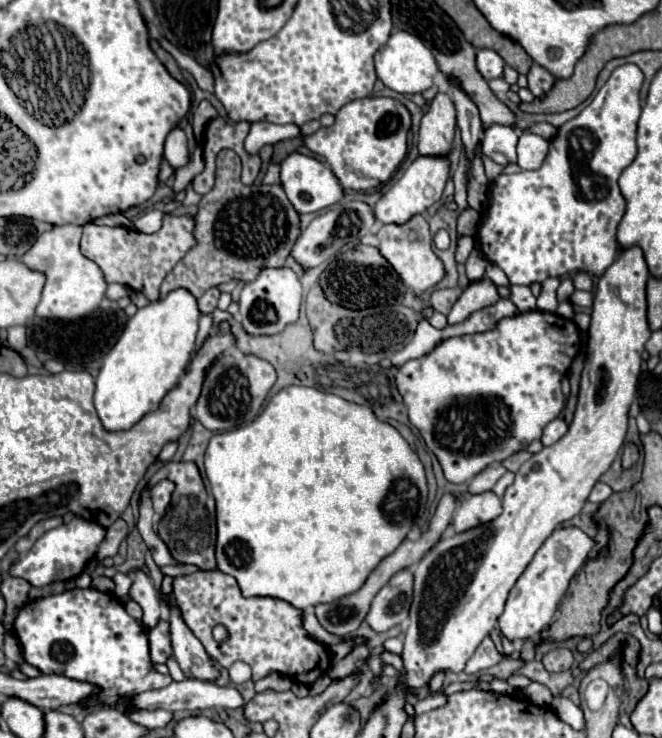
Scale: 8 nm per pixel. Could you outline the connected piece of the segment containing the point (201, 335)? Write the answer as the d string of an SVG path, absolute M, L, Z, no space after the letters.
M202 314L202 318L200 318L200 330L198 330L198 346L196 346L196 350L202 346L202 342L210 336L210 332L212 332L212 314Z

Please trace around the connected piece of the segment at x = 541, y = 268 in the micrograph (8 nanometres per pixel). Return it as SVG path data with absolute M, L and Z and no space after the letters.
M622 64L610 74L594 100L578 116L558 128L540 170L500 174L492 180L490 206L478 228L478 250L488 262L504 270L510 284L528 286L532 282L544 282L550 276L560 278L572 272L600 276L614 262L620 250L616 228L626 212L626 200L618 188L618 178L636 158L636 122L642 110L642 80L644 76L636 64Z

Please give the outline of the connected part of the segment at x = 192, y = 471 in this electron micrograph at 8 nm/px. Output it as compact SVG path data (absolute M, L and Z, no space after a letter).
M166 462L152 478L166 478L176 484L172 492L172 502L158 522L158 536L170 548L178 564L194 564L202 570L214 570L214 544L216 544L216 516L214 498L206 492L198 466L192 462Z

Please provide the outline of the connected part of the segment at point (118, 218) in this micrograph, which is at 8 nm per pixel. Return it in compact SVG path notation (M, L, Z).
M118 212L118 214L108 214L108 216L104 216L104 218L96 218L94 222L96 222L96 224L106 224L106 226L124 226L124 228L132 228L130 218L126 218L122 212Z

